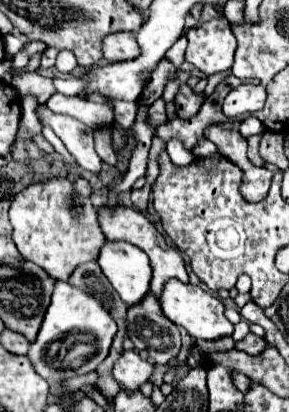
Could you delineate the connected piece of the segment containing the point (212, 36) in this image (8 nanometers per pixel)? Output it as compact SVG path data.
M225 17L199 23L187 33L187 39L187 61L205 77L231 69L237 41Z

